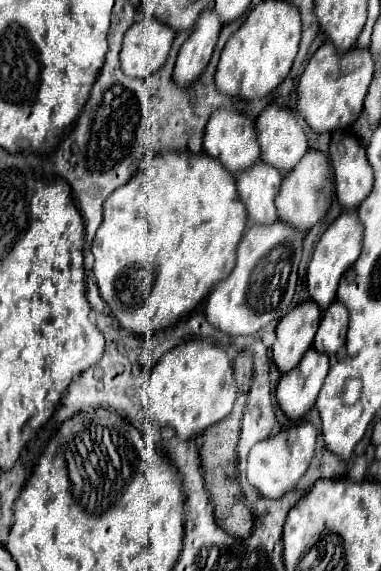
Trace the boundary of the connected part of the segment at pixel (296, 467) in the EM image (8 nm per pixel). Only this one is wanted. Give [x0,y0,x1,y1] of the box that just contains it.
[248,423,316,499]

